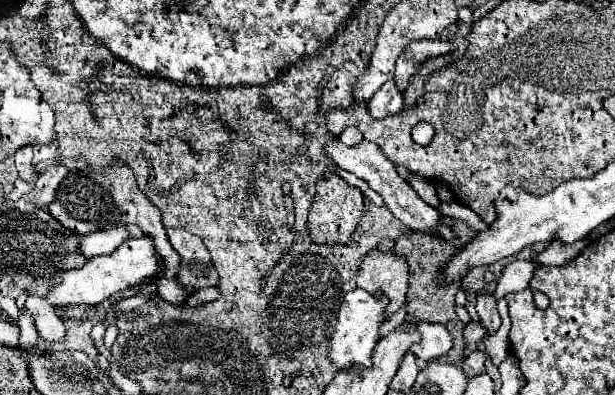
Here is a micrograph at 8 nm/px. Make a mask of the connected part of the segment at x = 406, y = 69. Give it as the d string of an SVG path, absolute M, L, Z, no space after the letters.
M432 40L410 42L410 46L402 52L402 56L396 62L396 76L394 76L396 88L402 90L402 92L406 92L412 76L418 74L422 62L426 62L428 58L434 58L434 56L448 54L454 48L456 48L456 44L442 42L442 40L436 40L436 42L432 42Z

